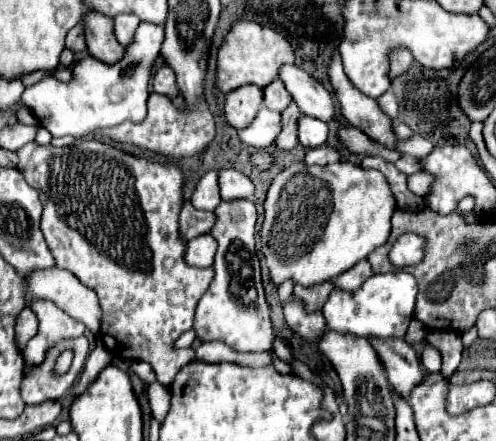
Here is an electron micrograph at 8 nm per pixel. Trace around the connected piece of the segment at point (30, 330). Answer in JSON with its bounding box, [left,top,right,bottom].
[17,307,37,351]

